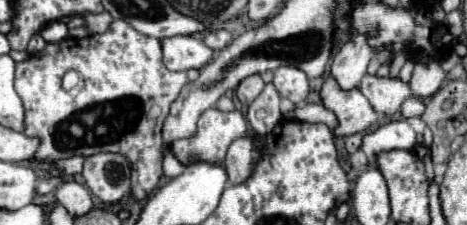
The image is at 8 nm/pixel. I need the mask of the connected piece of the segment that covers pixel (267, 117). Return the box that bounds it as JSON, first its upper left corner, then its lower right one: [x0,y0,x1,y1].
[246,84,282,134]

